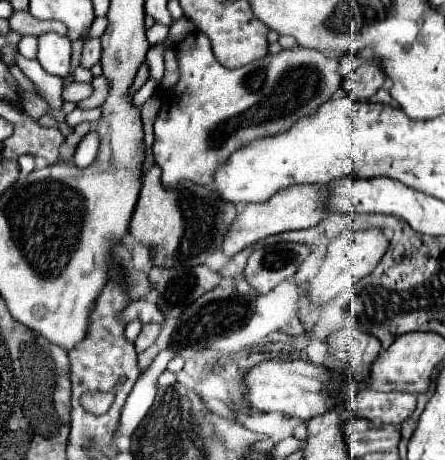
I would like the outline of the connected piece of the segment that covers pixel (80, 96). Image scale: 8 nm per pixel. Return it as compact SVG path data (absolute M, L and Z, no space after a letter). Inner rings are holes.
M73 82L73 84L69 84L69 86L63 90L63 98L65 98L65 100L71 100L71 102L81 102L81 100L89 98L91 92L93 92L93 86L91 86L91 84Z

